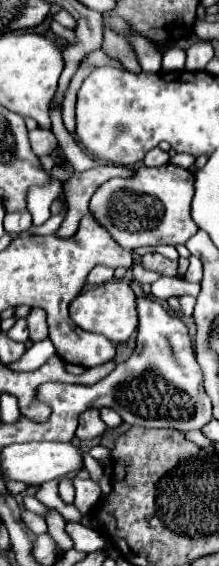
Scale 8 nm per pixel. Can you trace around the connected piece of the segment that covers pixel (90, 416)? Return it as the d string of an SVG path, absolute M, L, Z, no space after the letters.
M87 409L79 415L77 437L79 439L95 439L105 431L105 423L99 417L99 409Z

